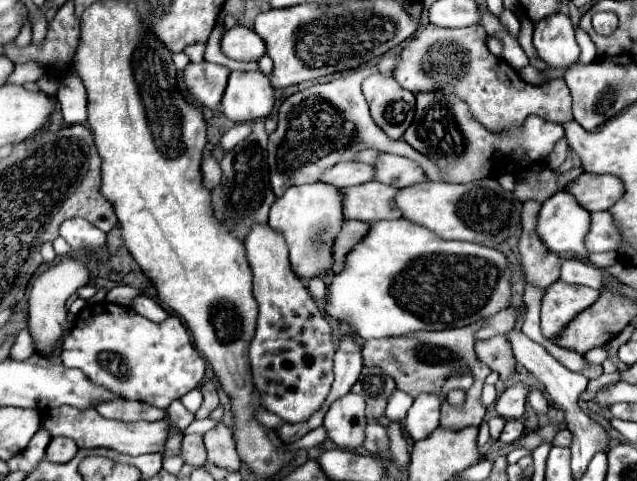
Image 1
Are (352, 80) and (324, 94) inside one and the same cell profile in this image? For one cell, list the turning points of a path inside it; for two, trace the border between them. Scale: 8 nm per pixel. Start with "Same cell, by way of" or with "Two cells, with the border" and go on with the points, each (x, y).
Same cell, by way of (338, 86)

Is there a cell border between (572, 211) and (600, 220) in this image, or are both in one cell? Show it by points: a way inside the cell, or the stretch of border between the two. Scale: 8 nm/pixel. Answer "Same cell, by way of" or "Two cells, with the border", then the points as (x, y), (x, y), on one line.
Two cells, with the border (590, 212), (591, 222), (589, 232), (587, 233), (587, 235), (585, 235), (584, 238), (584, 246), (590, 254)

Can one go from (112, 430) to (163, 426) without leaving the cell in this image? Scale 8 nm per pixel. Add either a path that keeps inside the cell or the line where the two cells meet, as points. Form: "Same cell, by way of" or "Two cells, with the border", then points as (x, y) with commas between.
Same cell, by way of (124, 437)

